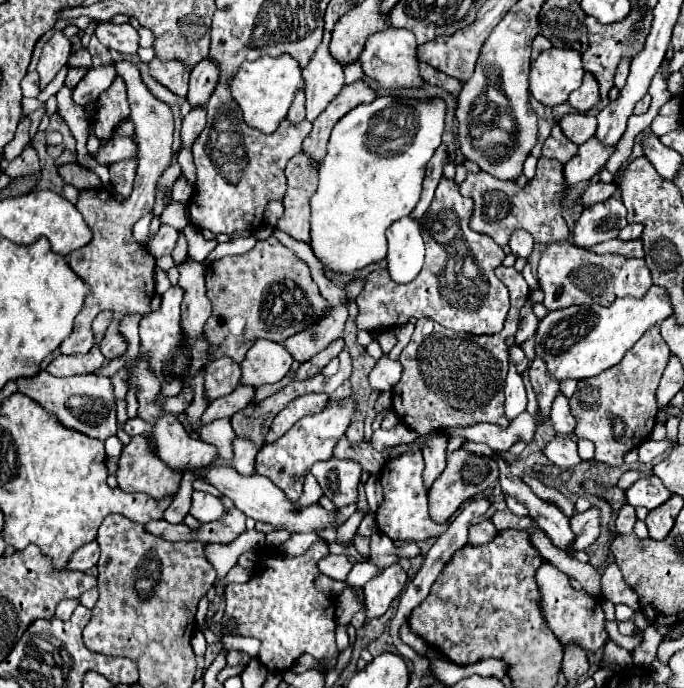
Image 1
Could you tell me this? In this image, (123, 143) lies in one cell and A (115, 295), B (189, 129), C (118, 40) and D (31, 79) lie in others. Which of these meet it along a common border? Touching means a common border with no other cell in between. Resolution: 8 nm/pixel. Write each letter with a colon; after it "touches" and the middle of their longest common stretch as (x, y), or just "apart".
A: touches (138, 147)
B: apart
C: apart
D: apart

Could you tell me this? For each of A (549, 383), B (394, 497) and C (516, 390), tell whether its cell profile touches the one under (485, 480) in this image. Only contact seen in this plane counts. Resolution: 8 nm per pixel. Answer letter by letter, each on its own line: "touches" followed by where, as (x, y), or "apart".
A: apart
B: touches (430, 514)
C: apart

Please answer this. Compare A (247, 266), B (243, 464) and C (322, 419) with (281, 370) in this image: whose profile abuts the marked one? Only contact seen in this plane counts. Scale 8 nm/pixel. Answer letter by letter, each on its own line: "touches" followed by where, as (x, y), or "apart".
A: touches (257, 340)
B: apart
C: apart

